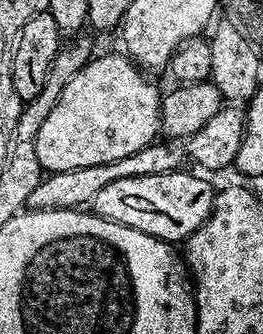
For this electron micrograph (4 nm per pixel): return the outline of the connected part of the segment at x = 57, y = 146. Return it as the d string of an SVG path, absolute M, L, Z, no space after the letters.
M96 55L77 74L73 74L69 86L61 93L57 106L45 118L37 134L37 159L48 173L61 170L81 170L85 166L97 166L105 162L117 162L117 158L129 158L160 135L160 89L155 89L143 76L134 60L126 55Z

